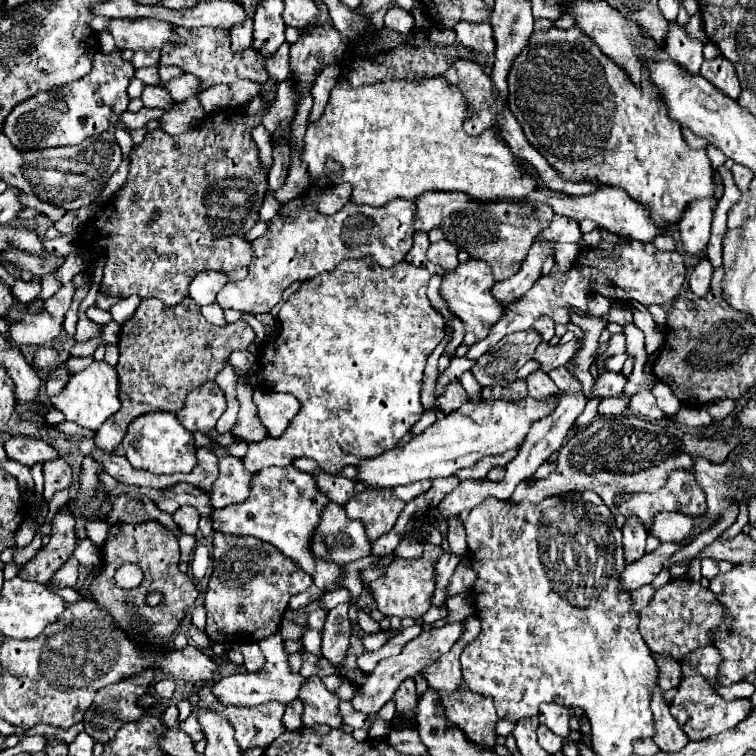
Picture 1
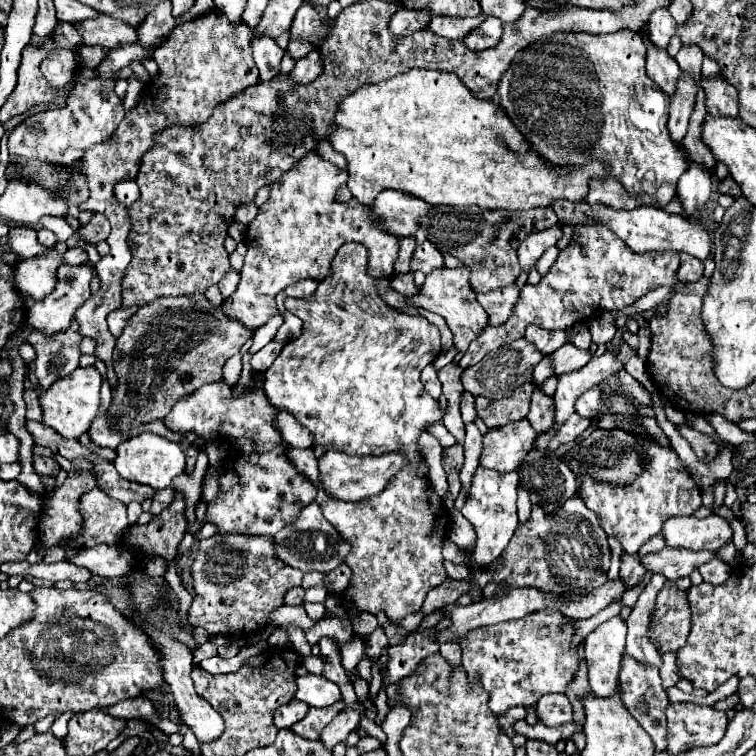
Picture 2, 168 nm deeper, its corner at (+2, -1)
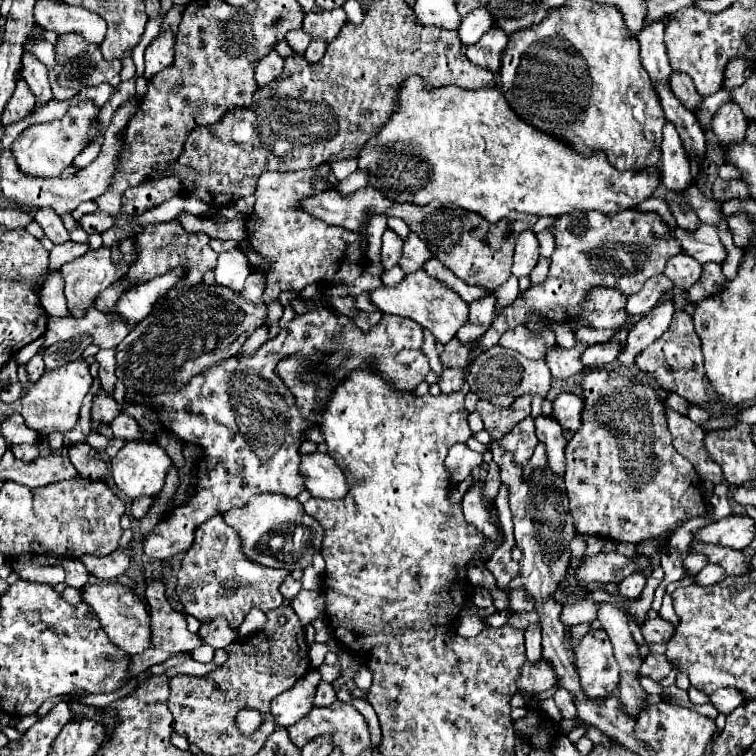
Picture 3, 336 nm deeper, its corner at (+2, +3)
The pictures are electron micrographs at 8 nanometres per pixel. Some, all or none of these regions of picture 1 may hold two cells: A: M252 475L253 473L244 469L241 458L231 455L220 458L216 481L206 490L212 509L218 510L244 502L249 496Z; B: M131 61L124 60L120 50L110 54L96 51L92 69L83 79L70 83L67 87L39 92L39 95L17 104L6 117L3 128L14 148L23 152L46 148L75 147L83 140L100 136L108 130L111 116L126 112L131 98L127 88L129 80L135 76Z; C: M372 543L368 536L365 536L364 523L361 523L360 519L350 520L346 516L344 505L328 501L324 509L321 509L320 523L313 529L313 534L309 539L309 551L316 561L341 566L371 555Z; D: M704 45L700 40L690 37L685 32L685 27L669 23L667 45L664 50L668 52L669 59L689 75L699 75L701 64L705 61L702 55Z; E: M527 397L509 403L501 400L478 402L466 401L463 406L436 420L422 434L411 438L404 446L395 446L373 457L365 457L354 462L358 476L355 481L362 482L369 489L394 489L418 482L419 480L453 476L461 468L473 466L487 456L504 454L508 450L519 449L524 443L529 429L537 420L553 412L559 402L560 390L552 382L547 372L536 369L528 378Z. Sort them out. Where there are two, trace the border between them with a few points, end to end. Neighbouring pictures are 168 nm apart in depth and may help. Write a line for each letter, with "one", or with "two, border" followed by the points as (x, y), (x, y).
A: one
B: one
C: one
D: one
E: two, border (527, 397), (532, 397), (538, 402), (557, 398)

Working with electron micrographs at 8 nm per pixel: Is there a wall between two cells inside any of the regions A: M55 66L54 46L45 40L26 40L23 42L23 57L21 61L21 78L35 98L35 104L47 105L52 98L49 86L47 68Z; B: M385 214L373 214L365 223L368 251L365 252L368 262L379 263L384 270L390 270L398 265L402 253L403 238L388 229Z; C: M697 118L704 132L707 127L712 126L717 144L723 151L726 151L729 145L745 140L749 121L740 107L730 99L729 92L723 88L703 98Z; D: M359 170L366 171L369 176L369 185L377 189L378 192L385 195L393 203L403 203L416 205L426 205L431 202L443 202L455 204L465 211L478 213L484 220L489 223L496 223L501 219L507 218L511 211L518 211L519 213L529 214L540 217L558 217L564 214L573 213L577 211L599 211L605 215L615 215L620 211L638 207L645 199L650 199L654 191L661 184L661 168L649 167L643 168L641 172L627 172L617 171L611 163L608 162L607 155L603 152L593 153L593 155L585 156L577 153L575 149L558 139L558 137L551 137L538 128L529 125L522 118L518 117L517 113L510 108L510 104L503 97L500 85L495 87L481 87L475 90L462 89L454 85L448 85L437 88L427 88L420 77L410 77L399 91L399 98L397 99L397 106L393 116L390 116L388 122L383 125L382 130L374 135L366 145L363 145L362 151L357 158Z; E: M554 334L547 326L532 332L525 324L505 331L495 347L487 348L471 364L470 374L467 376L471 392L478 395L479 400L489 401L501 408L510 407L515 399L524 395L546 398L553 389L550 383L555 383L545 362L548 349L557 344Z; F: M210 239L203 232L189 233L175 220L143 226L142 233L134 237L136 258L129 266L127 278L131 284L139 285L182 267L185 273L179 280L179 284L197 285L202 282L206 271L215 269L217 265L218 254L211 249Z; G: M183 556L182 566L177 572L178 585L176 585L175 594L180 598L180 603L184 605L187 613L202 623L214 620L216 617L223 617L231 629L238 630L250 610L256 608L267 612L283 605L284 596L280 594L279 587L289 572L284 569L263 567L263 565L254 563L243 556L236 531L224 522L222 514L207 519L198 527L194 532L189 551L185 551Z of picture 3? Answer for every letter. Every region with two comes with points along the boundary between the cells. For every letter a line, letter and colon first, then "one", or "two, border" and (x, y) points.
A: two, border (23, 52), (31, 52), (47, 67)
B: two, border (387, 229), (380, 238), (379, 263)
C: two, border (730, 100), (727, 100), (712, 114), (711, 124)
D: one
E: two, border (497, 345), (511, 348), (528, 358), (544, 360)
F: one
G: one

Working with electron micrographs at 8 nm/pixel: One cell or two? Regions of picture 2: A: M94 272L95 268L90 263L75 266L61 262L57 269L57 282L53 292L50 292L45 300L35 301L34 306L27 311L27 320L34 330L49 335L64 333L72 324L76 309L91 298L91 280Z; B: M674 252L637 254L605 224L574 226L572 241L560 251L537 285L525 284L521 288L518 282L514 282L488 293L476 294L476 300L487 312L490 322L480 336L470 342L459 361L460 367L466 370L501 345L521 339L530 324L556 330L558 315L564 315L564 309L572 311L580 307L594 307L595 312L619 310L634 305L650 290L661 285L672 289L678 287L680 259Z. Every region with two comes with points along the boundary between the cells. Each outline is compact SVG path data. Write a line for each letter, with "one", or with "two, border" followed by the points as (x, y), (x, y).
A: one
B: two, border (521, 288), (513, 306), (513, 311), (507, 319), (500, 324), (488, 324)

